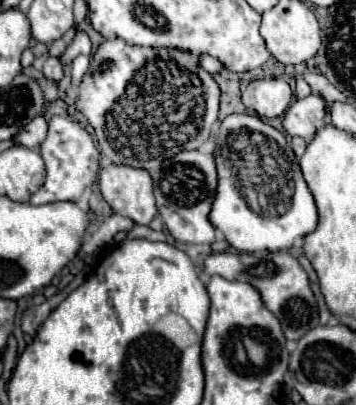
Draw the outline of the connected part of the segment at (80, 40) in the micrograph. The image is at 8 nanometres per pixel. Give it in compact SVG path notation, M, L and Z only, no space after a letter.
M76 32L74 42L72 42L70 48L60 56L60 60L62 60L62 62L72 62L72 60L81 54L86 54L86 56L92 55L92 42L84 32Z

